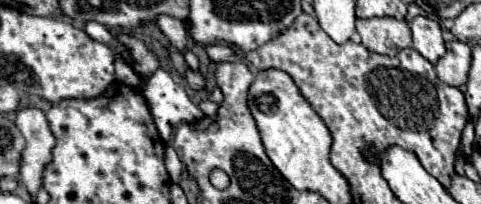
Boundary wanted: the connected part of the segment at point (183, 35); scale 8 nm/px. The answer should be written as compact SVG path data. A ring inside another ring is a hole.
M159 16L157 18L157 26L161 28L161 32L167 36L167 40L181 52L187 50L187 30L183 26L181 20L175 20L171 16Z

